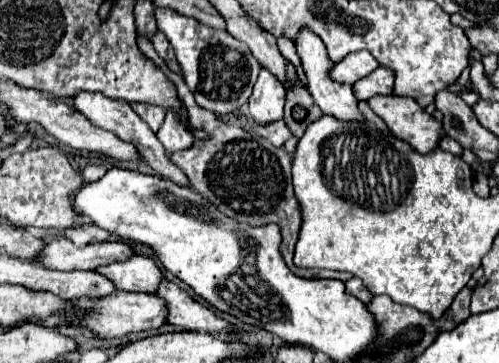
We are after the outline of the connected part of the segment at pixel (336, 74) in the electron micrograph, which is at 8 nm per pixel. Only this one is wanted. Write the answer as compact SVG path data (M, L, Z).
M360 50L336 62L330 70L330 78L342 84L354 84L366 74L370 74L374 68L378 68L378 62L374 60L374 56L370 56L368 50Z

